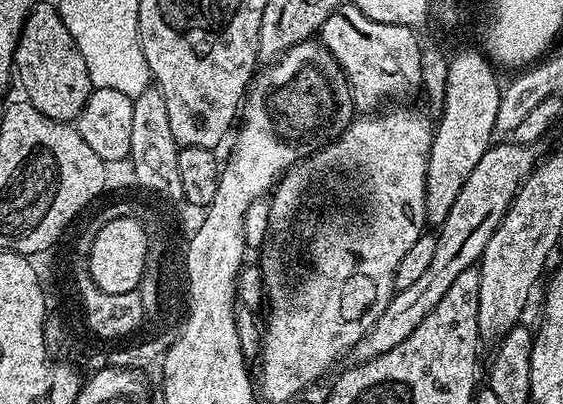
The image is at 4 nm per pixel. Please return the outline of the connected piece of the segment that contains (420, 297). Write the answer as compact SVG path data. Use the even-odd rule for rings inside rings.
M503 140L500 144L492 144L481 156L477 168L469 172L469 180L465 180L465 188L457 192L457 200L453 200L453 208L449 208L449 216L445 216L442 226L437 230L437 253L426 272L409 288L396 290L391 303L377 318L377 324L351 349L349 358L352 363L368 362L385 352L390 352L407 339L413 328L437 308L441 296L449 292L453 280L461 276L461 272L472 269L478 263L479 257L485 252L485 244L489 244L489 236L497 232L497 224L505 216L509 204L514 200L520 184L531 174L539 160L537 148L534 145L519 145L511 140Z

